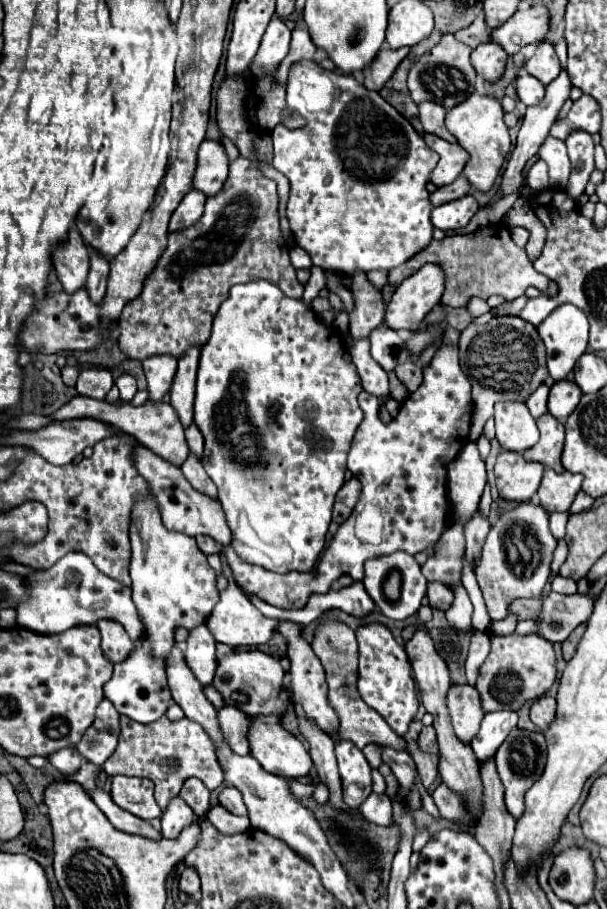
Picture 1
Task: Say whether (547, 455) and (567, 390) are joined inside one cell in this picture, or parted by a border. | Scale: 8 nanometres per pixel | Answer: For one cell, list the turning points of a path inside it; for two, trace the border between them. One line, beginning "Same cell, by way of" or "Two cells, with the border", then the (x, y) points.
Two cells, with the border (549, 412), (556, 419), (558, 419), (558, 421), (564, 423)

